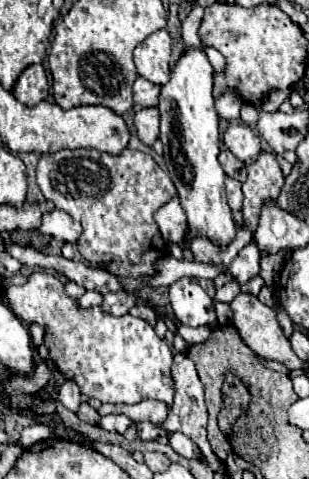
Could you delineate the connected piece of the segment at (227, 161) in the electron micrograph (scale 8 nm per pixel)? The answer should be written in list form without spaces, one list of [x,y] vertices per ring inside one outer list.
[[[221,151],[219,153],[219,163],[225,169],[225,173],[237,181],[245,181],[247,179],[247,167],[243,161],[239,161],[231,151]]]

